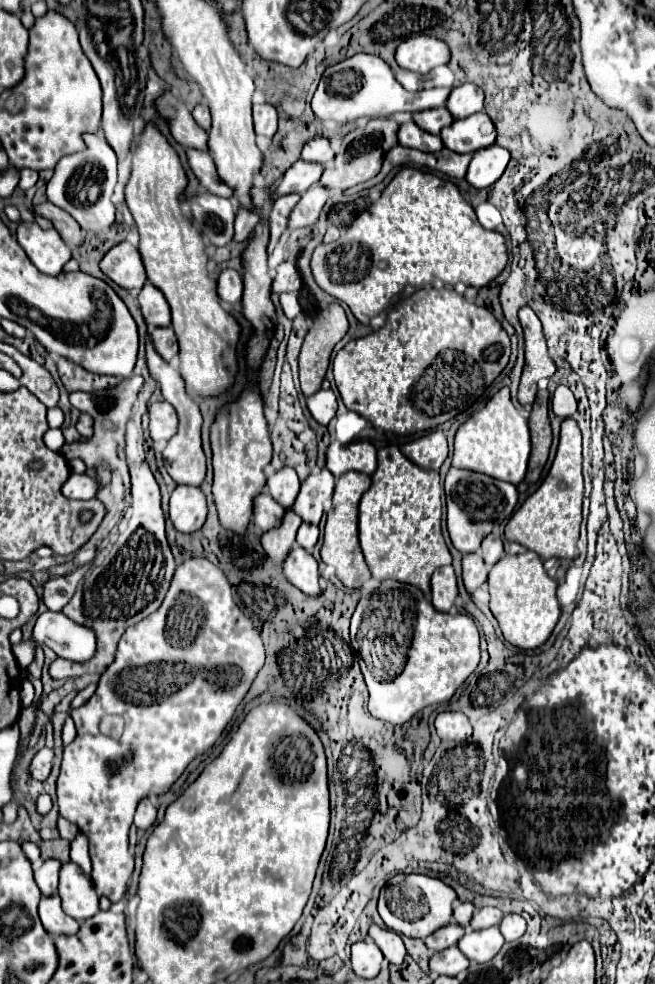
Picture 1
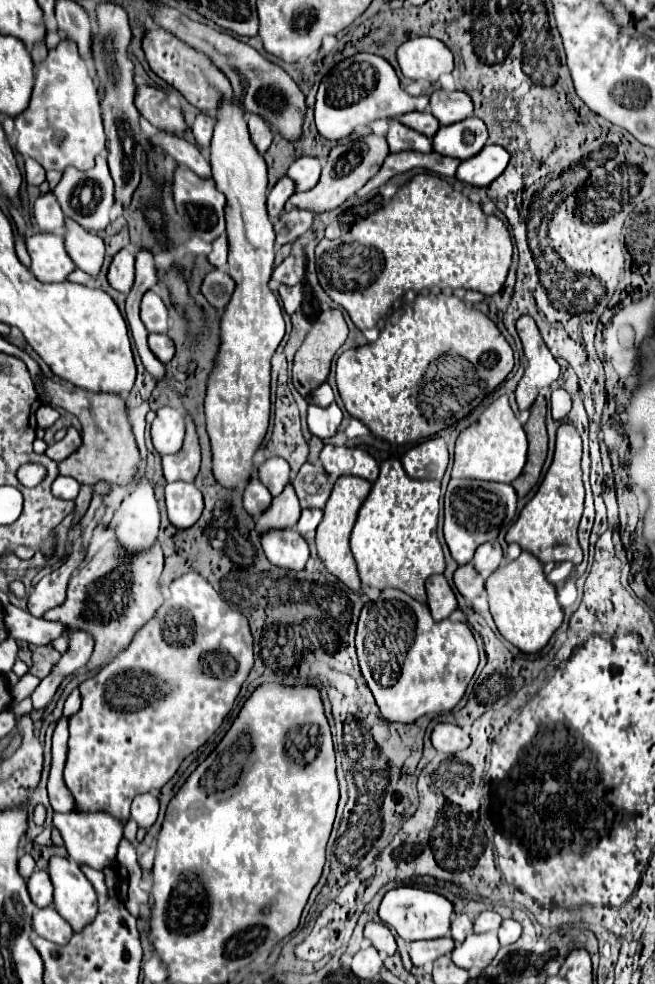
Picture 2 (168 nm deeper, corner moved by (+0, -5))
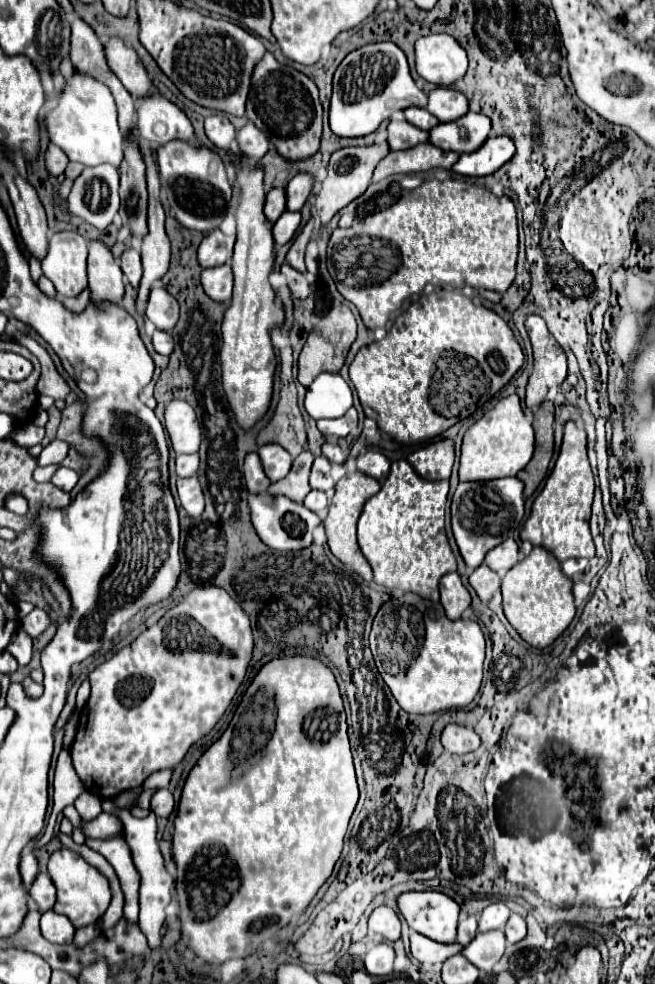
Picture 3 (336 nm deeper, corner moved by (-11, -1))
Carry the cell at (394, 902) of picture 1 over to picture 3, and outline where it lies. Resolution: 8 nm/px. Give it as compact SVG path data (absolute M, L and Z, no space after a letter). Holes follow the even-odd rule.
M407 891L397 899L407 925L439 943L453 943L457 937L459 905L439 891Z

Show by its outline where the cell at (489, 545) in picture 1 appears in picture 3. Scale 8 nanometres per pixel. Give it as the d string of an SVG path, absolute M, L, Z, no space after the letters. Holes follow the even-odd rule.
M505 539L501 545L495 547L495 551L486 554L483 563L499 577L503 577L517 563L517 551L517 543L513 539Z

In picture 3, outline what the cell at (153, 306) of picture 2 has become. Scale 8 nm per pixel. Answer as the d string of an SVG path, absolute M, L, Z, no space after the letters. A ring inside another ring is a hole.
M153 285L145 315L155 323L157 329L171 331L171 327L175 327L175 323L179 321L179 303L167 293L163 285Z

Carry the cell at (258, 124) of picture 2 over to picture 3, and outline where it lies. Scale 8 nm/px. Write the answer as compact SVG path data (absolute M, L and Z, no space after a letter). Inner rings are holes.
M247 123L241 131L239 131L239 149L243 155L247 155L247 159L255 159L259 161L271 147L271 141L267 139L267 135L263 135L263 131L259 131L253 123Z

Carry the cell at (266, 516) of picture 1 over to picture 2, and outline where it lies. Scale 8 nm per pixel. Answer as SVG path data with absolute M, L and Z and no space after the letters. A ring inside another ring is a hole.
M252 475L252 479L248 481L248 487L244 489L244 509L248 511L248 515L256 517L260 515L260 511L268 509L268 501L272 501L272 495L266 491L260 479Z

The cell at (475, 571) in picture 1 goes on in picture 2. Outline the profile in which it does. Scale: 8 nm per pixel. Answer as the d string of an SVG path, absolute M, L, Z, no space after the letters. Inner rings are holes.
M472 563L462 565L456 569L454 573L454 585L460 591L460 595L470 601L474 597L478 597L484 591L484 579L480 577L480 573L474 569Z

